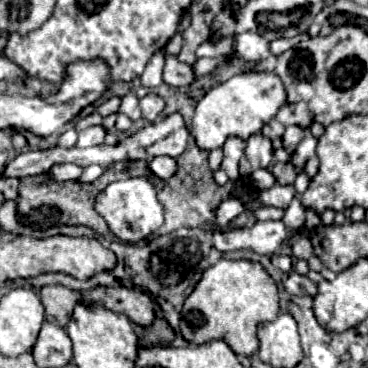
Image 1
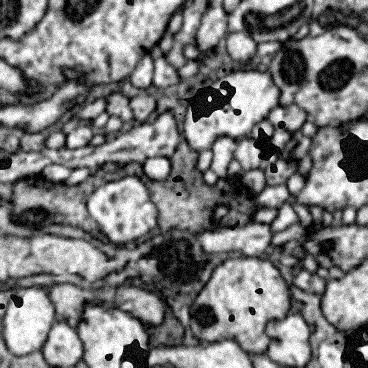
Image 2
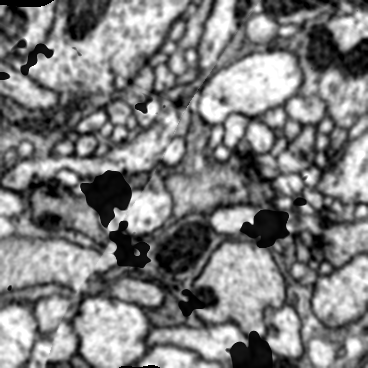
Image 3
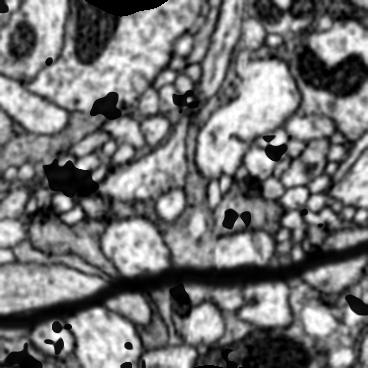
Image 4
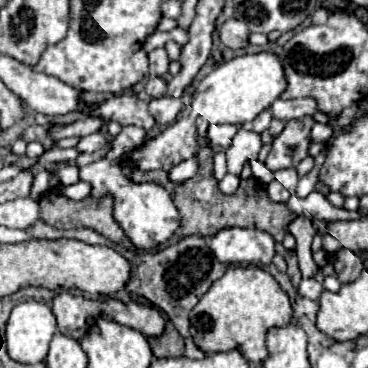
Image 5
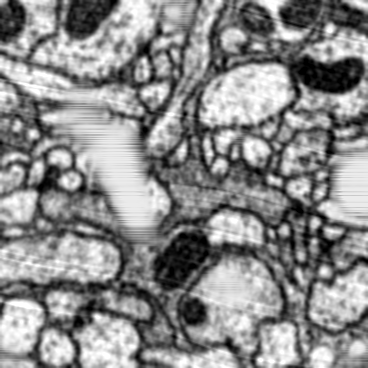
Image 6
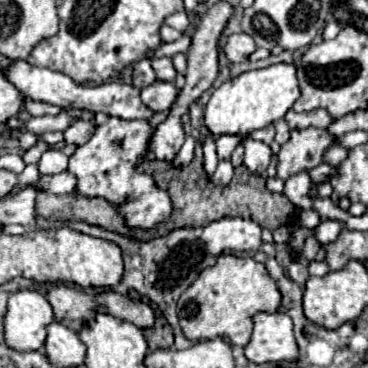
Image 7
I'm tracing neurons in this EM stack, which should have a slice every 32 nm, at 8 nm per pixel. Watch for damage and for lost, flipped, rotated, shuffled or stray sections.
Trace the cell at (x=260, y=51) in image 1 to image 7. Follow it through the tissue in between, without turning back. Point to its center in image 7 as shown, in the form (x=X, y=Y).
(x=239, y=47)

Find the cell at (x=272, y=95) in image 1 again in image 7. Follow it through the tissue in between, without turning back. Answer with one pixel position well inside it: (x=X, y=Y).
(x=258, y=99)

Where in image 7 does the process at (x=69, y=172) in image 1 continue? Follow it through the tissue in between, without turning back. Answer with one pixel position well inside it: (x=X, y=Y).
(x=53, y=162)

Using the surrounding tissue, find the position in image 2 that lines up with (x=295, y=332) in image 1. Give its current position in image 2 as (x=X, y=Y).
(x=304, y=331)

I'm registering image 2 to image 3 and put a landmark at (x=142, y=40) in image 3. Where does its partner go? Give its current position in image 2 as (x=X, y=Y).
(x=142, y=30)

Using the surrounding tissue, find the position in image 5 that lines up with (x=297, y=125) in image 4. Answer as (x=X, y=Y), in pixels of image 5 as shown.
(x=279, y=107)

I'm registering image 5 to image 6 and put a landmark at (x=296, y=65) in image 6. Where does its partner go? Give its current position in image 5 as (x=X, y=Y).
(x=290, y=54)

